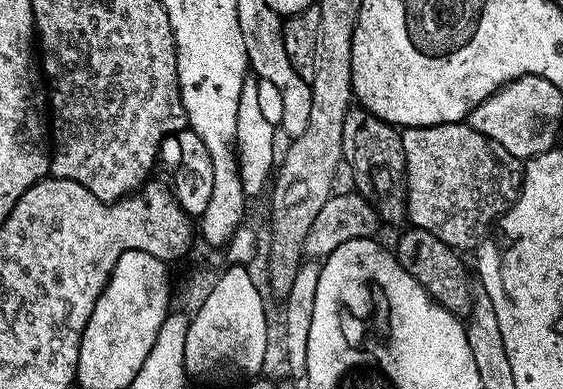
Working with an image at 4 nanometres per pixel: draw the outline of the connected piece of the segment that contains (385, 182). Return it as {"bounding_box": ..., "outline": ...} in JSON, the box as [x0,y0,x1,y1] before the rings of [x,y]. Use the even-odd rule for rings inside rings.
{"bounding_box":[342,107,408,226],"outline":[[[359,107],[349,108],[346,123],[342,123],[343,160],[352,168],[355,192],[367,197],[376,206],[385,226],[403,226],[408,215],[404,148],[400,134],[401,130],[397,126]]]}

